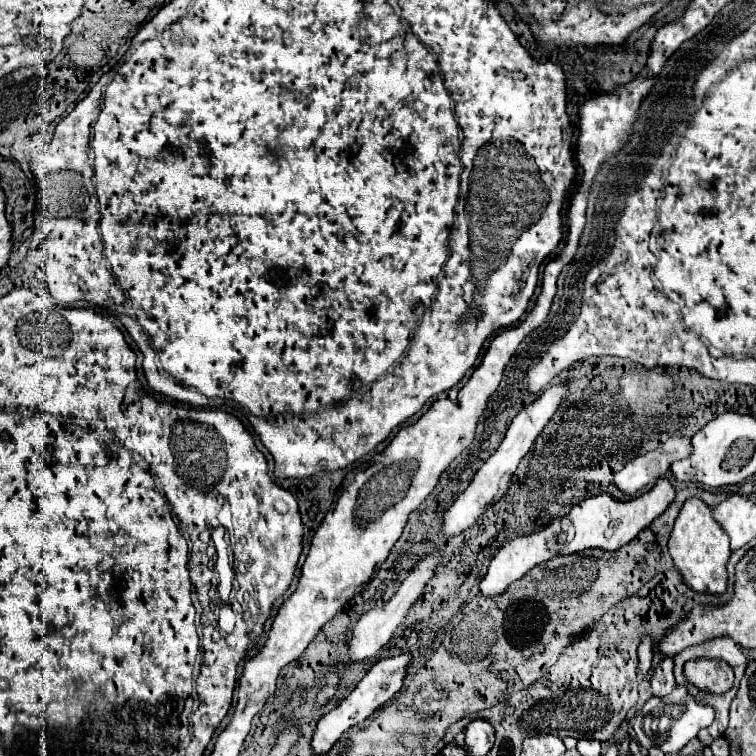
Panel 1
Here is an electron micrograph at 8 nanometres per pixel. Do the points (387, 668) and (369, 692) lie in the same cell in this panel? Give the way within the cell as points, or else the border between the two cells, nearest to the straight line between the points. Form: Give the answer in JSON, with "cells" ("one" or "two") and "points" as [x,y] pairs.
{"cells":"one","points":[[383,676]]}

